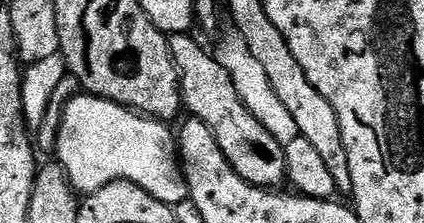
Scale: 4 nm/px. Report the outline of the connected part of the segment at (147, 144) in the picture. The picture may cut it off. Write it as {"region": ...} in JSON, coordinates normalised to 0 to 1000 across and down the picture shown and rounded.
{"region":[[[186,422],[146,489],[146,561],[132,668],[134,731],[146,740],[165,830],[186,870],[210,870],[255,834],[267,807],[325,825],[380,915],[413,919],[448,892],[448,839],[415,713],[415,610],[384,543],[347,529],[290,466],[241,448],[231,430]]]}

